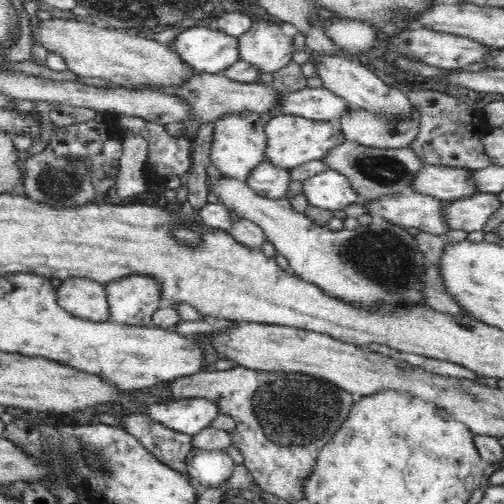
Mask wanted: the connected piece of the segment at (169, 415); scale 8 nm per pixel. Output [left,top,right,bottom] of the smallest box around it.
[147,398,219,435]

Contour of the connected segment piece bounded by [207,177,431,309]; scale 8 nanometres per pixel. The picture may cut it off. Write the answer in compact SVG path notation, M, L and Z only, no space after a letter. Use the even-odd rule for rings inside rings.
M231 177L212 178L208 188L240 219L254 222L290 263L292 271L305 282L316 284L326 294L362 309L378 305L427 305L421 293L424 270L430 266L420 253L412 234L388 221L360 226L356 230L330 230L315 224L292 207L290 200L263 198L246 182Z

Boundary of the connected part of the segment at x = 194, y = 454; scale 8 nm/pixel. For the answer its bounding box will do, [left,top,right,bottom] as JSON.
[186,447,234,488]

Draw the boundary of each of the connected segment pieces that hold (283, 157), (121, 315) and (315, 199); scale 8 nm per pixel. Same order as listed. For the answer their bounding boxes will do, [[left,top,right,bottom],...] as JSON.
[[265,113,345,169],[106,276,165,327],[301,168,360,211]]

